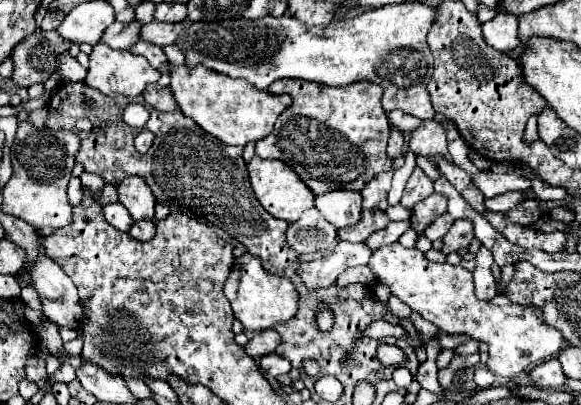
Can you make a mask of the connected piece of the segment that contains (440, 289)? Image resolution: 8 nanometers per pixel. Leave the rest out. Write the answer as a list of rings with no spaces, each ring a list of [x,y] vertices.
[[[401,243],[379,247],[371,261],[373,273],[387,283],[391,293],[407,303],[413,311],[431,321],[445,333],[465,333],[489,345],[489,371],[505,379],[539,365],[543,359],[557,355],[565,347],[559,329],[543,323],[543,311],[529,305],[515,305],[505,295],[495,295],[491,301],[479,301],[473,293],[473,277],[461,265],[429,263],[419,249],[407,249]]]

